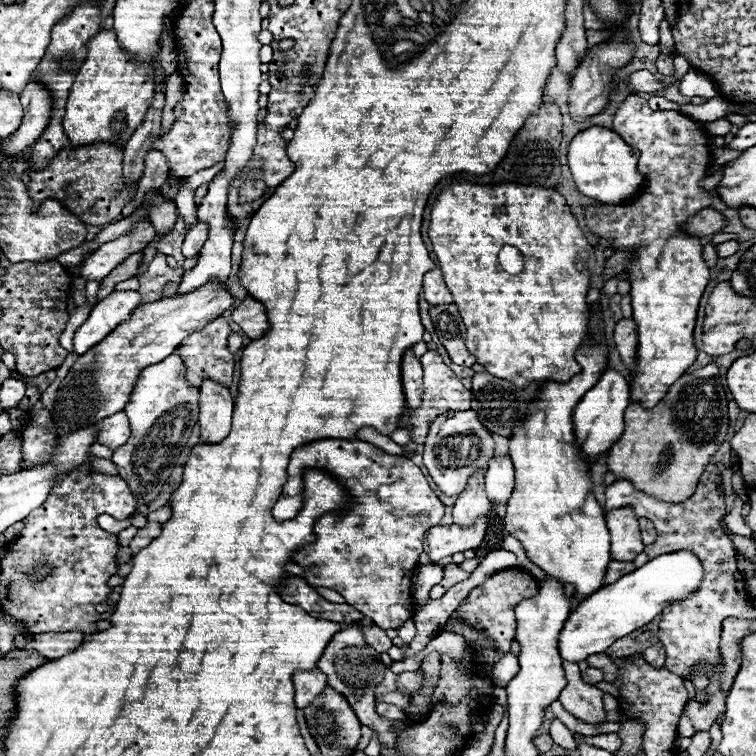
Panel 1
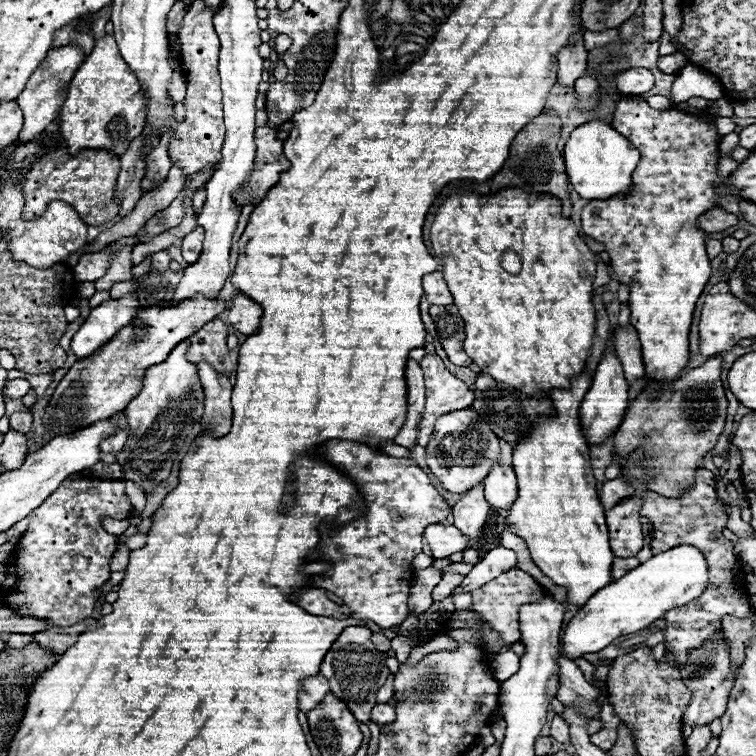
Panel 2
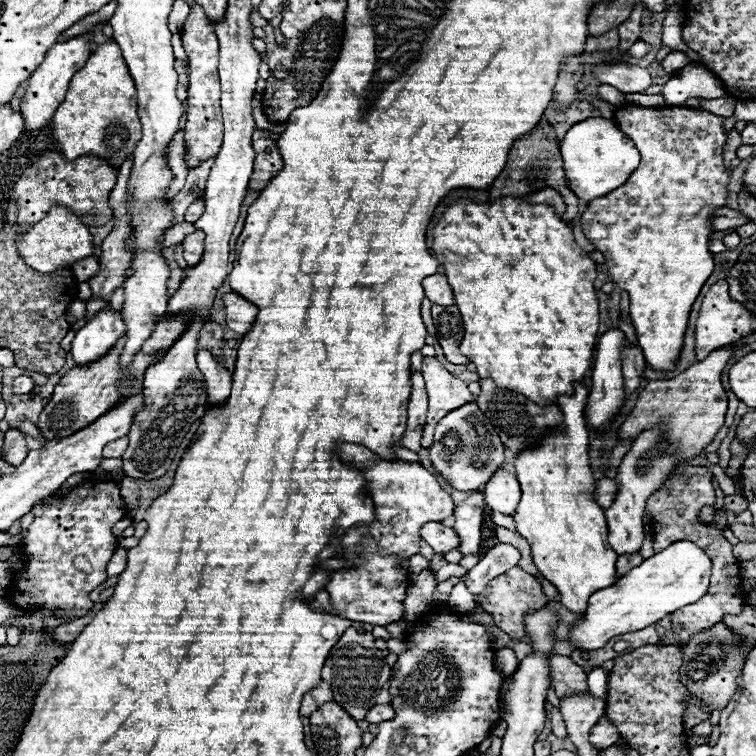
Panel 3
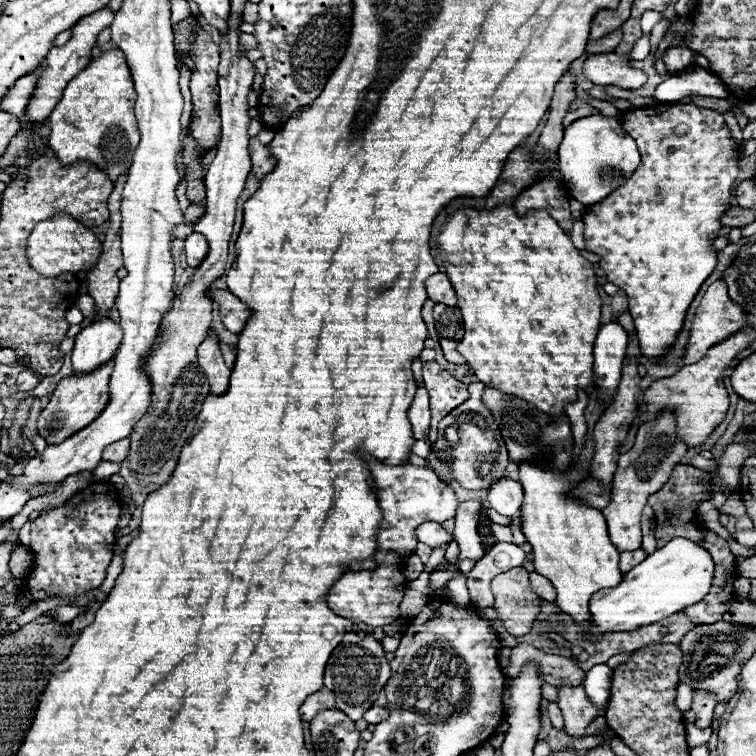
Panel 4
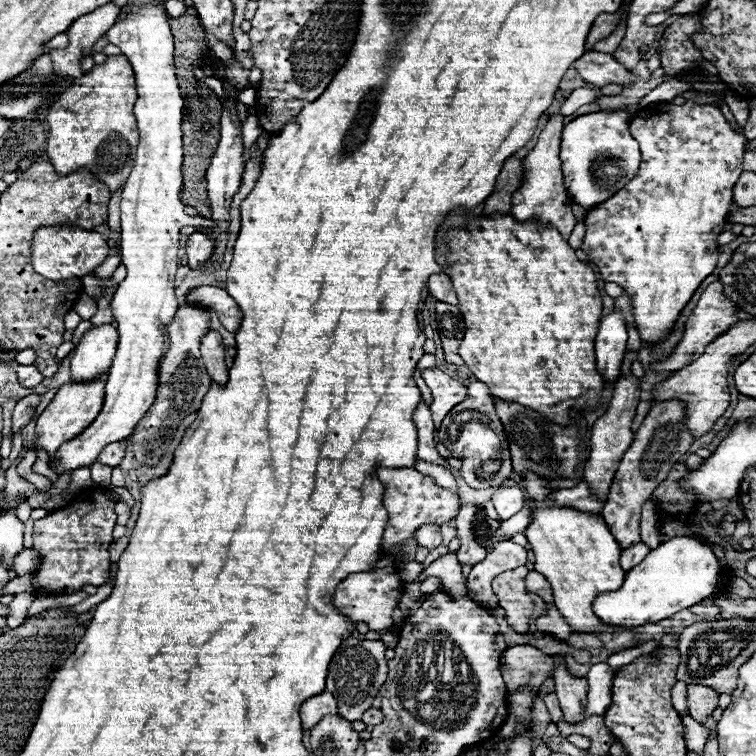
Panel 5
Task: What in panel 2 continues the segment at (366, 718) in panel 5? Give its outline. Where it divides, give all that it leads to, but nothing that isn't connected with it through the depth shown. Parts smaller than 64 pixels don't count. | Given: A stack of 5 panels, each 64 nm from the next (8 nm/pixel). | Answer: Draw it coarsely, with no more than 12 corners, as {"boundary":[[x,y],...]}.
{"boundary":[[376,704],[372,720],[388,724],[396,720],[394,706]]}

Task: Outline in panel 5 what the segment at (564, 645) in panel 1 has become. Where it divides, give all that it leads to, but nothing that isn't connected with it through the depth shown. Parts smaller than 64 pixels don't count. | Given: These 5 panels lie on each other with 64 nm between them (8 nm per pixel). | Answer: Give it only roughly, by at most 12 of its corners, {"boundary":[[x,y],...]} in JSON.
{"boundary":[[670,538],[594,598],[608,626],[660,622],[720,588],[712,548]]}

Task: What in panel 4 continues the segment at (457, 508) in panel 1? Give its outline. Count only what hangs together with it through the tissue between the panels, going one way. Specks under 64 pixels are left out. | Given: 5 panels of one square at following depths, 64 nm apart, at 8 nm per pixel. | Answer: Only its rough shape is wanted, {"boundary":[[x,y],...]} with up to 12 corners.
{"boundary":[[466,500],[456,510],[454,540],[460,558],[484,556],[478,536],[482,502]]}

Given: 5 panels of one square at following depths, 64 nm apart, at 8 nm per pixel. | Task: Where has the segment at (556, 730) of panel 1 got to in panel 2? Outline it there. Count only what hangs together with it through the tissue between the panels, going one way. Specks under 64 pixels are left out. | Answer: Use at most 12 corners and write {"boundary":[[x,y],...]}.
{"boundary":[[560,716],[552,718],[550,736],[570,744],[570,728]]}

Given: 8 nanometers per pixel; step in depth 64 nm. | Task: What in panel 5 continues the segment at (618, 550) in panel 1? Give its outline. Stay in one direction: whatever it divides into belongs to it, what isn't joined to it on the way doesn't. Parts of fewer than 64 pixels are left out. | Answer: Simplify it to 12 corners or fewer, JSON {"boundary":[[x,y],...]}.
{"boundary":[[680,400],[654,404],[600,512],[620,548],[694,442]]}

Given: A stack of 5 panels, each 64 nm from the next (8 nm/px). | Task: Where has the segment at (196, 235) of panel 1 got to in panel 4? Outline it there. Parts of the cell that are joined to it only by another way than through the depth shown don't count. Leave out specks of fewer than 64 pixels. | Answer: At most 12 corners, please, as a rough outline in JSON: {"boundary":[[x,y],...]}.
{"boundary":[[204,234],[184,240],[188,266],[196,268],[208,254]]}

